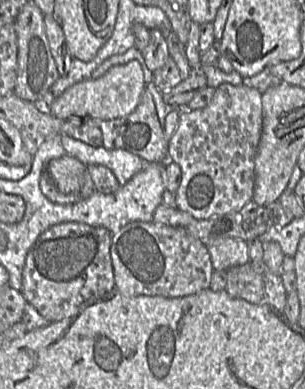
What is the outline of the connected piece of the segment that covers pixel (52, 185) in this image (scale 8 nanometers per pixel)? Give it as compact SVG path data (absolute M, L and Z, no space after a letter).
M69 155L52 159L40 179L42 193L52 202L73 204L81 200L80 188L85 181L86 166Z

